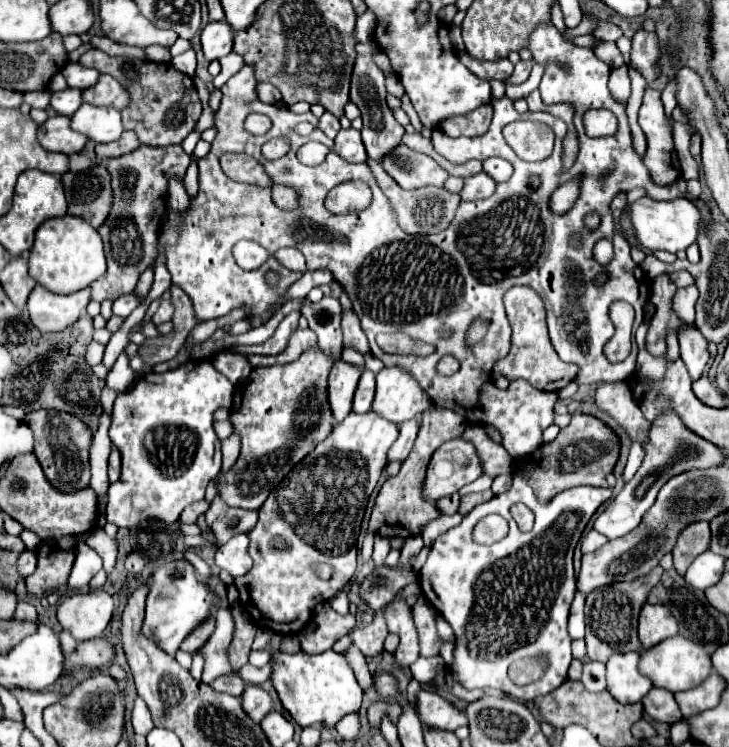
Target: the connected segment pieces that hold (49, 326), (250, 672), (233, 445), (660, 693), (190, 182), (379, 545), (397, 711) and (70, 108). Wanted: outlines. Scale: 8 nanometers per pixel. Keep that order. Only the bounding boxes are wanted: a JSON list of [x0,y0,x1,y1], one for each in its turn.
[[28,285,90,333],[240,663,274,685],[222,433,240,471],[642,687,682,725],[184,157,198,197],[372,537,391,571],[367,699,402,727],[50,89,82,117]]

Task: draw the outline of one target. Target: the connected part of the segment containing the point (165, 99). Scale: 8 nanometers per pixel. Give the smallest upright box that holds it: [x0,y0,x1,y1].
[80,49,202,147]

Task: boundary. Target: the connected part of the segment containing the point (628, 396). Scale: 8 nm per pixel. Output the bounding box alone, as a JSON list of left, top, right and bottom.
[596,381,652,445]

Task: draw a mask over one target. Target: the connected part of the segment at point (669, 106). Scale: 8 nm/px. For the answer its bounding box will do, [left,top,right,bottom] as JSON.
[662,81,676,119]

